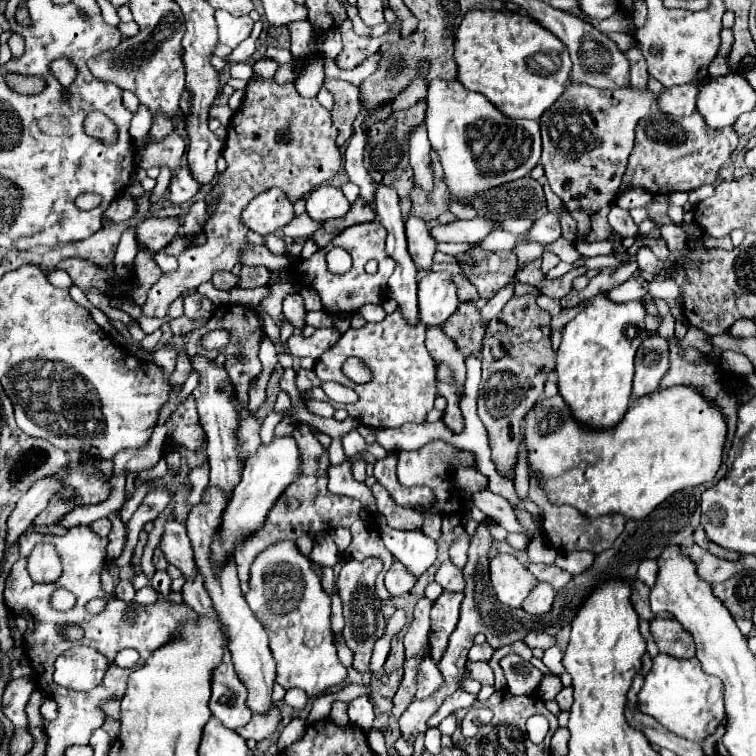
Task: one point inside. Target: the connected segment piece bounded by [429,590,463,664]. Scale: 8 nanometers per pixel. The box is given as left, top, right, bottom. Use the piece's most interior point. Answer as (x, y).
(445, 609)

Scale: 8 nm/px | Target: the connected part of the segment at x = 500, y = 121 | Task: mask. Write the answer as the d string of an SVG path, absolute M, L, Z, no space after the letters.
M433 80L427 96L425 126L431 146L441 156L445 182L459 200L471 200L477 192L523 178L541 158L541 134L537 120L511 120L503 116L483 94L471 92L459 82Z

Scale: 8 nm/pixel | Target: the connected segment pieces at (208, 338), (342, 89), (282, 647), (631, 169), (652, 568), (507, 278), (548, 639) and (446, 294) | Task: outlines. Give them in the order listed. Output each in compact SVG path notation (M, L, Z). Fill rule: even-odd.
M213 330L213 332L205 334L205 338L203 338L203 346L207 350L213 350L213 348L223 350L227 344L229 344L229 332L227 330Z
M325 78L325 88L333 94L335 104L331 110L331 118L335 128L339 130L337 136L337 146L343 146L351 134L353 134L353 122L357 114L361 112L361 102L359 102L359 90L343 80L335 78Z
M277 542L271 548L263 550L251 564L249 570L249 592L245 600L259 622L269 634L269 646L277 662L277 682L289 690L293 686L303 688L307 696L319 696L331 686L339 686L347 676L345 666L337 658L331 630L331 598L321 588L321 578L315 574L311 562L297 550L295 542Z
M653 110L647 118L641 118L635 128L635 148L629 156L629 166L623 176L623 184L635 184L651 194L673 194L673 192L691 192L705 184L713 184L719 168L731 158L731 152L737 148L739 136L731 126L723 130L709 128L699 112L691 116L669 116L659 110Z
M645 558L638 566L637 578L643 581L649 588L655 585L657 578L657 561L656 559ZM651 561L651 562L648 562Z
M479 246L471 248L467 254L457 256L463 276L475 284L481 298L491 298L499 288L511 282L517 270L515 254L487 252Z
M529 632L525 636L525 644L529 648L551 648L555 644L555 636L549 636L545 632Z
M431 272L419 280L419 320L425 326L443 324L457 310L457 288L445 272Z

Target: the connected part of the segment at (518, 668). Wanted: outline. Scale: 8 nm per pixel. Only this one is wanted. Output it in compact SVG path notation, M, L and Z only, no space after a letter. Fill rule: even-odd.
M507 654L499 660L499 666L507 678L507 690L511 694L533 694L533 688L541 684L543 674L517 654Z

